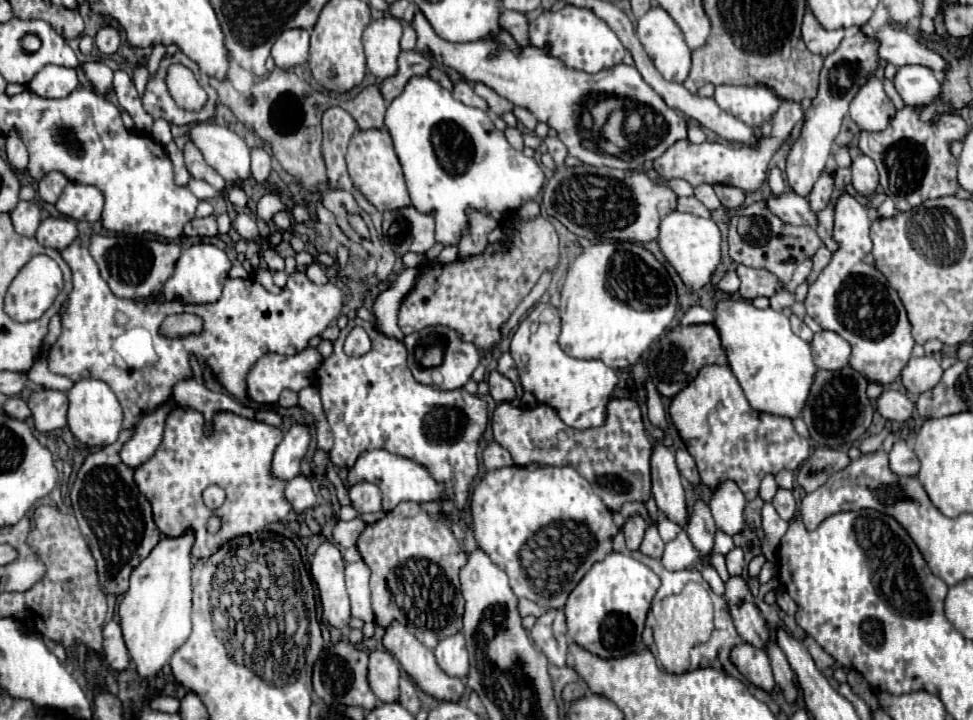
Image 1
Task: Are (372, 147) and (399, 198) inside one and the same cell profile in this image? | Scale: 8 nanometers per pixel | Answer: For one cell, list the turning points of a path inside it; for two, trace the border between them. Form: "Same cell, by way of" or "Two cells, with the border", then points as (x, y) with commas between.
Same cell, by way of (383, 160)

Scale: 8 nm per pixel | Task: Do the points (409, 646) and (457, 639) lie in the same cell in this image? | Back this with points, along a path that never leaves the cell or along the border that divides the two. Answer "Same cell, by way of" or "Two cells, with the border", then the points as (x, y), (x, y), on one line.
Two cells, with the border (433, 650), (441, 670), (447, 676), (465, 680)

